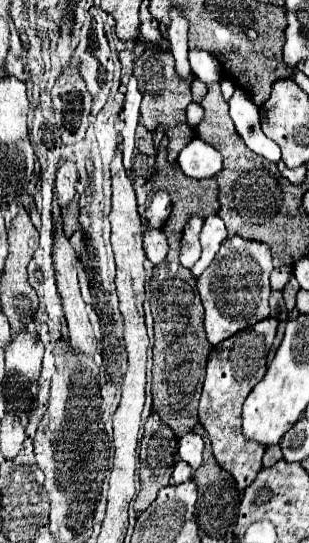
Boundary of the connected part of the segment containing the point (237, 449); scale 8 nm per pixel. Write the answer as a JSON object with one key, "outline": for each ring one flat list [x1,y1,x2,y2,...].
{"outline":[[273,318,261,320,253,324,253,328,245,328,237,332,237,336,223,340,223,344,213,346,207,358,207,368,205,368,207,376,203,382,203,392,199,402,199,422,209,432,209,440,213,444,213,454,217,464,235,478,239,490,247,488,253,482,253,478,261,468,261,458,265,452,265,444,253,442,243,436,241,406,243,400,253,390,253,386,267,372,267,354,273,344,275,330,277,330,277,320]]}

